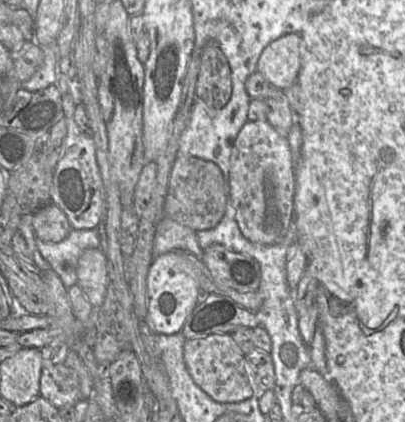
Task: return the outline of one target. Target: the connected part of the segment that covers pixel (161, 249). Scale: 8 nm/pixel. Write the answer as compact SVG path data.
M163 216L156 228L152 255L154 258L173 250L190 252L198 258L202 258L204 254L197 231Z

